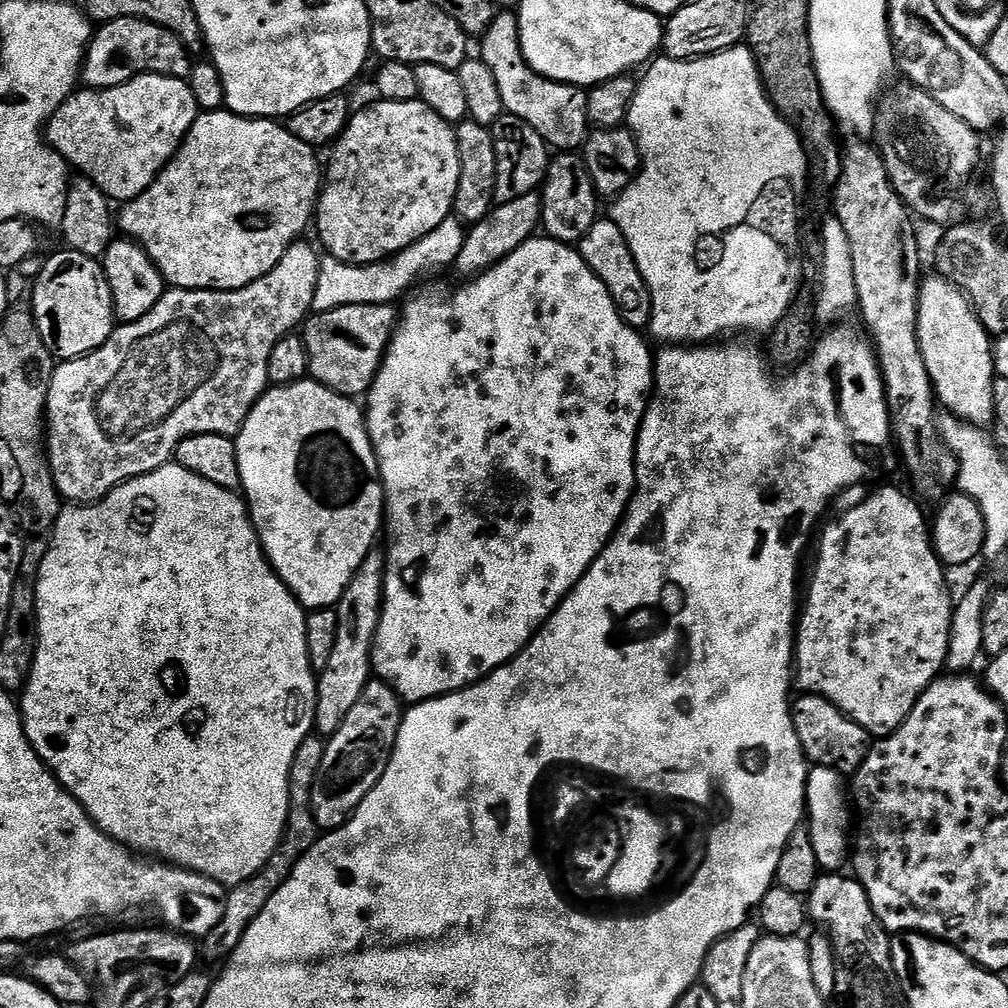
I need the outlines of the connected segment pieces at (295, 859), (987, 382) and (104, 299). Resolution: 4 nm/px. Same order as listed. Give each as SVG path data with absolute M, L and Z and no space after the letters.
M313 734L304 739L302 746L298 746L298 754L294 754L294 766L290 766L290 806L292 808L288 812L288 825L284 828L284 836L280 839L274 854L270 854L268 864L262 866L258 874L254 874L246 882L233 884L227 889L222 922L218 922L218 926L214 926L214 930L210 930L210 934L206 934L199 941L198 952L203 959L205 956L208 960L224 962L231 957L242 942L246 930L254 922L254 918L258 918L266 902L274 898L274 890L278 890L278 886L282 886L282 882L290 878L294 866L316 845L318 829L312 813L312 787L314 778L318 778L318 766L322 766L325 743L325 737Z
M932 274L929 280L927 277L920 286L918 342L937 401L943 407L945 404L951 415L965 420L967 424L991 425L994 414L993 337L982 326L976 311L968 302L968 297L939 274Z
M63 250L56 252L40 268L32 288L30 307L42 342L57 361L88 356L111 339L114 331L112 295L106 282L103 263L86 254Z

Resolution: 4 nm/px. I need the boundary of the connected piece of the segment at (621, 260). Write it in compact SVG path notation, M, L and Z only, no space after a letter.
M598 218L590 230L580 239L578 251L586 266L606 286L610 298L614 298L614 306L618 314L632 328L644 330L652 323L652 299L650 290L638 270L638 262L634 262L634 254L630 254L630 246L626 238L622 238L622 230L610 218Z

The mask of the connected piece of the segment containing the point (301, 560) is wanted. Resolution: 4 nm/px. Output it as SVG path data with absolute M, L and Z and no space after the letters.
M305 378L299 380L297 384L281 384L279 386L272 386L265 391L264 395L260 397L260 401L250 410L250 414L246 418L246 422L240 428L239 436L235 437L236 449L238 450L238 470L240 471L240 488L243 495L246 497L248 511L252 517L252 524L256 527L256 537L260 540L260 547L264 550L264 555L268 557L269 564L272 569L280 575L284 585L296 595L296 601L303 604L305 609L315 610L318 608L335 608L339 604L342 594L346 590L346 586L350 586L350 578L354 578L354 574L358 570L358 566L362 566L362 562L368 556L369 552L373 551L376 540L376 535L379 537L382 532L382 525L384 523L384 483L380 480L380 467L378 466L378 458L374 454L374 446L370 442L370 434L368 433L368 425L366 423L365 413L362 411L355 399L347 396L340 396L334 390L330 390L326 386L322 386L317 380Z

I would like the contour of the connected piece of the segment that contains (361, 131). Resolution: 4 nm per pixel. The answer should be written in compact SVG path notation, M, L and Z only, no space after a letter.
M377 99L376 104L364 108L360 113L353 115L344 127L344 133L336 141L331 149L332 161L326 164L326 171L322 176L322 187L316 201L314 213L314 228L320 231L320 240L324 243L323 251L329 256L338 258L347 264L377 264L380 260L386 260L396 252L406 250L418 238L430 234L434 226L449 219L456 207L456 191L458 190L458 146L456 145L456 129L448 121L443 120L430 106L426 106L423 100L411 100L410 102L390 102L389 100Z

